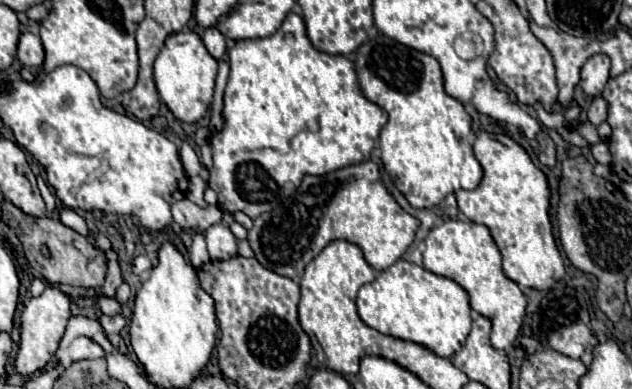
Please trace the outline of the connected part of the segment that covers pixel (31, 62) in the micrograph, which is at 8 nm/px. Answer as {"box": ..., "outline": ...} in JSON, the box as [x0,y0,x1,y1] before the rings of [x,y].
{"box":[17,34,45,68],"outline":[[[21,34],[19,46],[17,46],[17,58],[27,68],[41,68],[45,60],[45,48],[35,34]]]}

